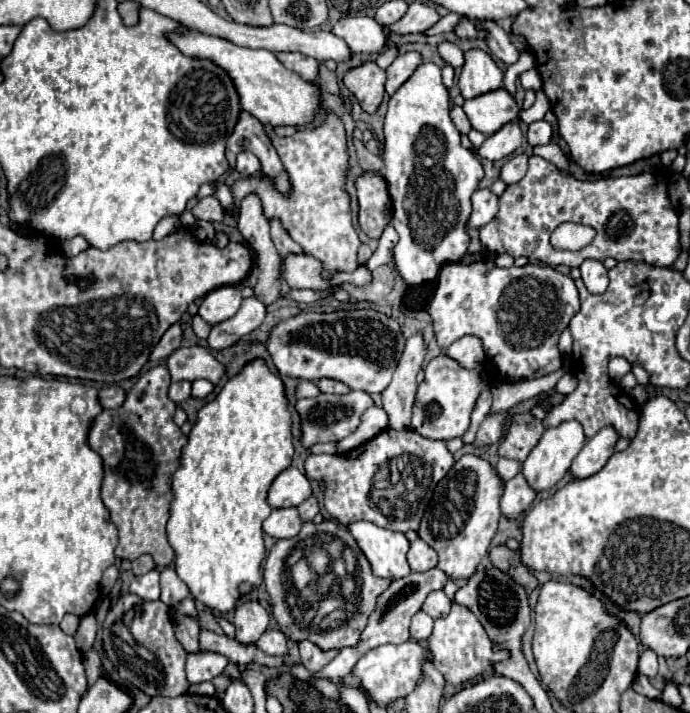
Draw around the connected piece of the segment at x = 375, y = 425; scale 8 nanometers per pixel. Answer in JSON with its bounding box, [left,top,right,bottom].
[337,407,388,453]

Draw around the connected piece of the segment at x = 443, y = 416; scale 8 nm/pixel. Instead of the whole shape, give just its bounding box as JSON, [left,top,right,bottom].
[411,355,487,439]

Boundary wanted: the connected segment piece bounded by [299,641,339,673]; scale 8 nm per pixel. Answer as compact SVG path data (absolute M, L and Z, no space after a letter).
M301 641L299 643L299 651L301 651L301 663L307 671L319 671L323 669L323 665L327 665L339 651L331 651L331 653L323 653L317 645L311 645L311 641Z

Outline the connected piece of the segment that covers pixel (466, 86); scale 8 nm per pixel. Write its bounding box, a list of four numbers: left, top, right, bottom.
[459,49,503,99]

